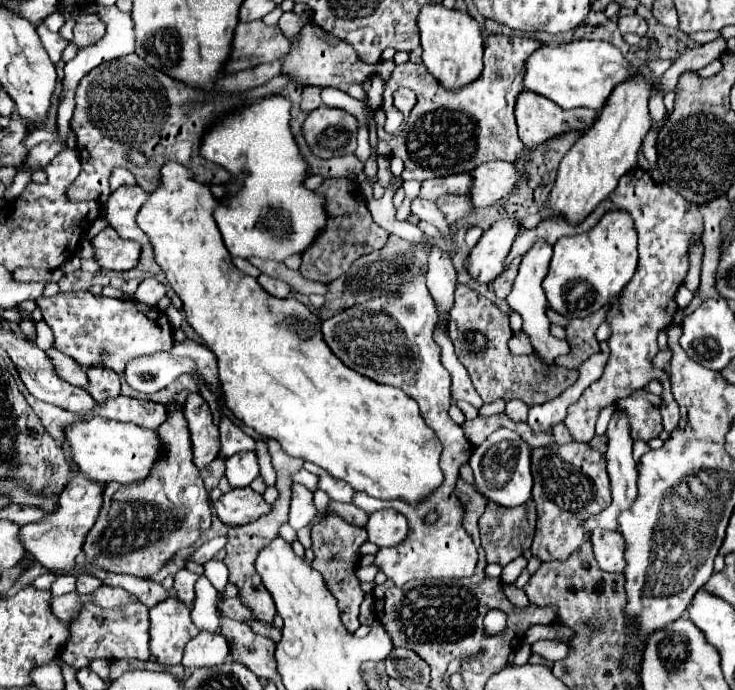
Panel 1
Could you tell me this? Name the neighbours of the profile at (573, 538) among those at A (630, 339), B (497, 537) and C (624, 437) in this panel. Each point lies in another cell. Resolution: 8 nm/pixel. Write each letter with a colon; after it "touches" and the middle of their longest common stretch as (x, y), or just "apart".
A: touches (580, 442)
B: touches (535, 521)
C: touches (611, 497)

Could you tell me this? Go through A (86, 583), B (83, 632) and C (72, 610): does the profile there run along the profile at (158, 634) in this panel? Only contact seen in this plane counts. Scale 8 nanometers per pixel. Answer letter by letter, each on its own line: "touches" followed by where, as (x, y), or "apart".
A: apart
B: touches (149, 635)
C: apart

